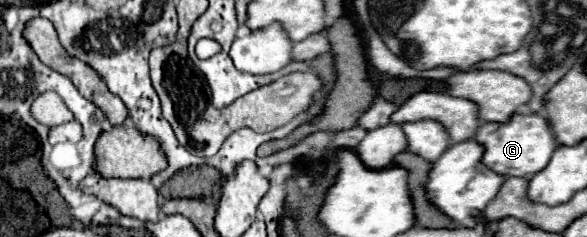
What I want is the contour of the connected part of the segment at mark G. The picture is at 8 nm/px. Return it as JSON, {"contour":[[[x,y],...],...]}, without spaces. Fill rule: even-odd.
{"contour":[[[512,114],[510,120],[504,124],[496,124],[496,122],[480,124],[480,128],[476,130],[474,142],[478,142],[484,148],[482,164],[506,178],[508,176],[522,176],[522,178],[534,176],[548,164],[554,148],[558,146],[550,124],[538,114]]]}

